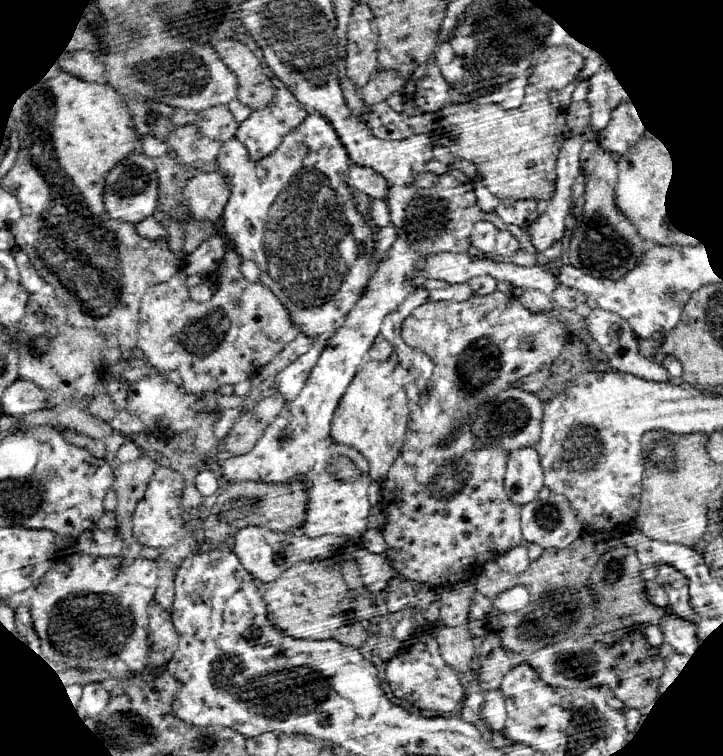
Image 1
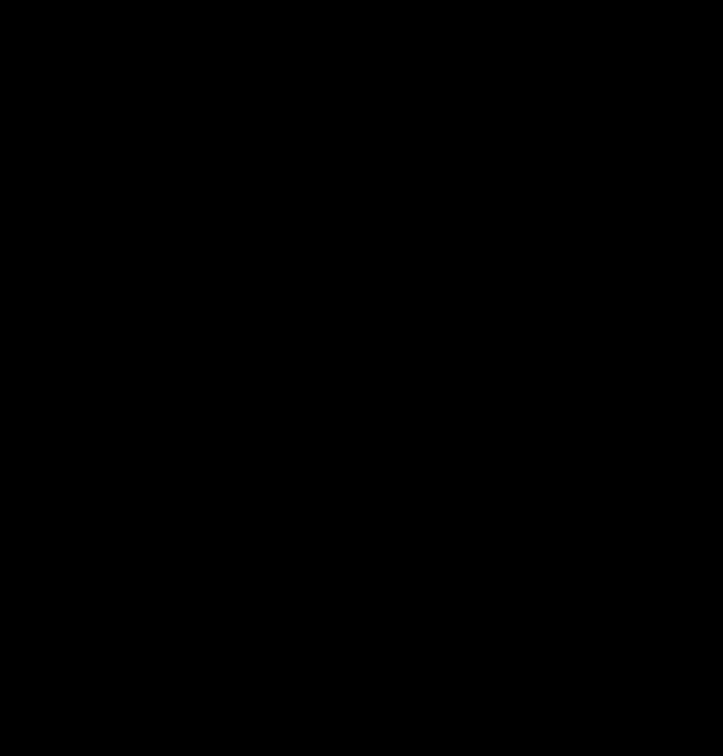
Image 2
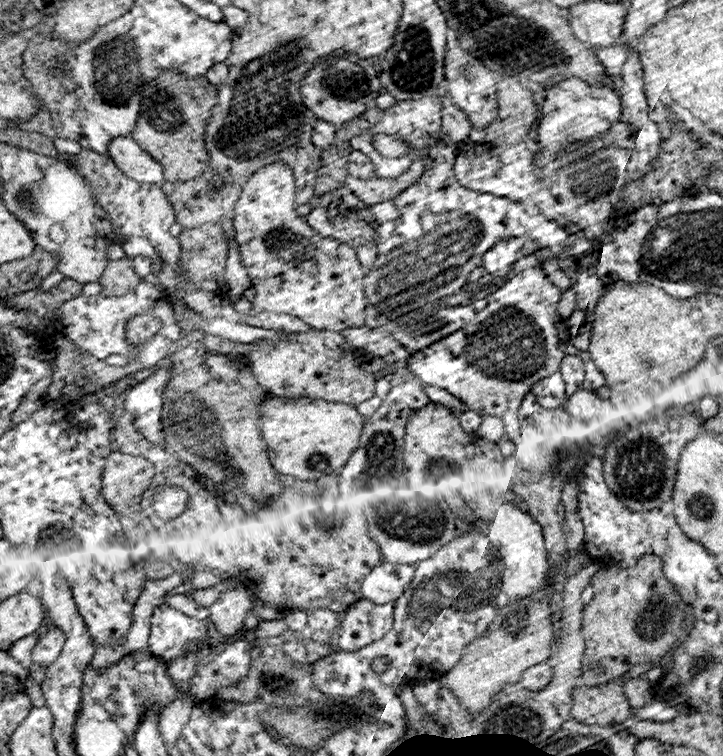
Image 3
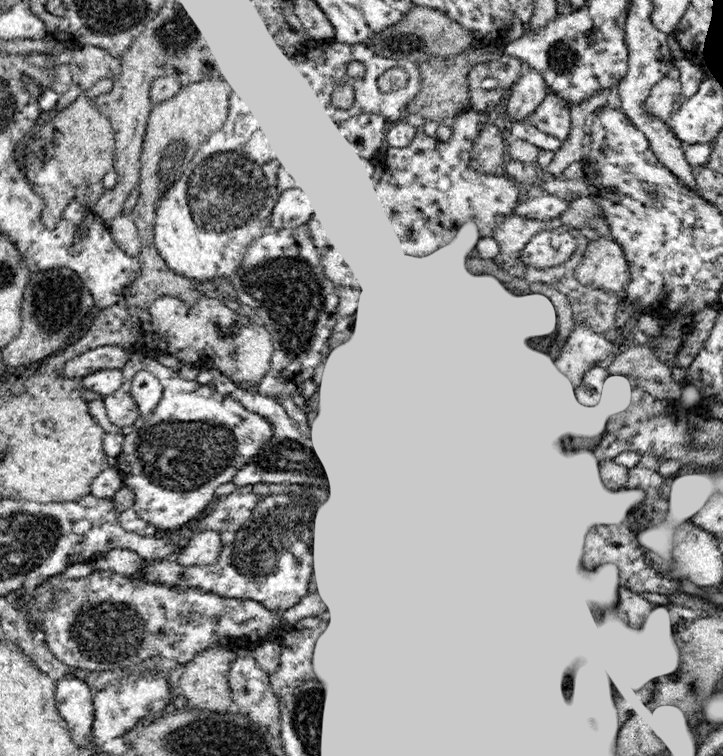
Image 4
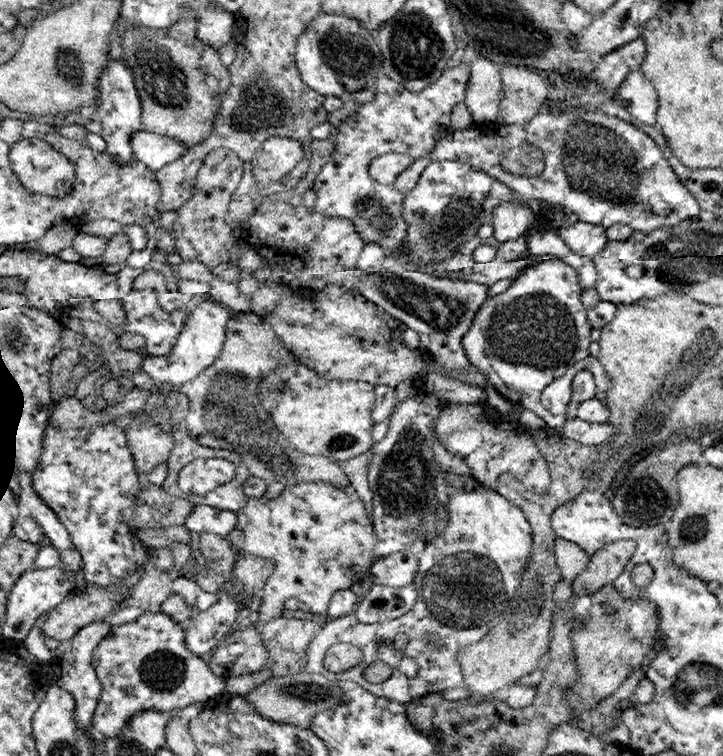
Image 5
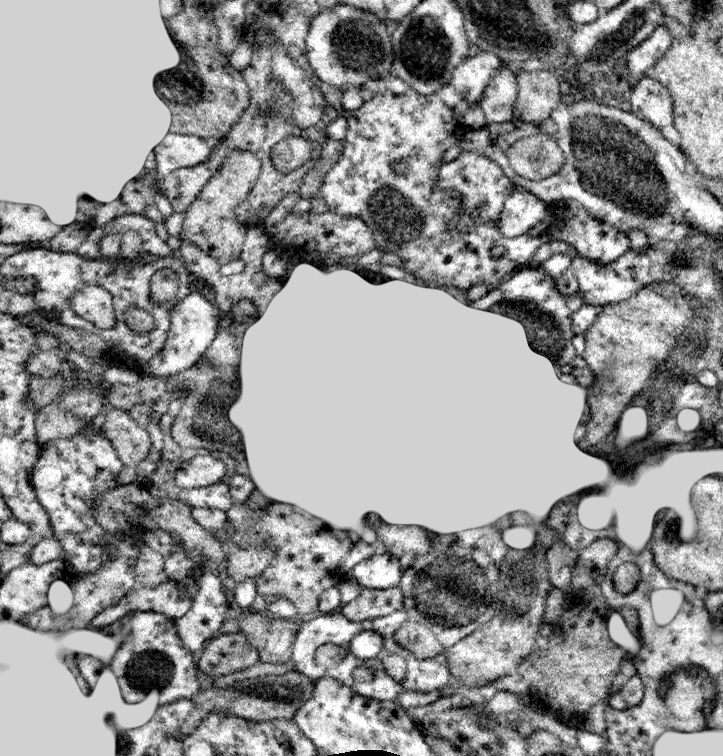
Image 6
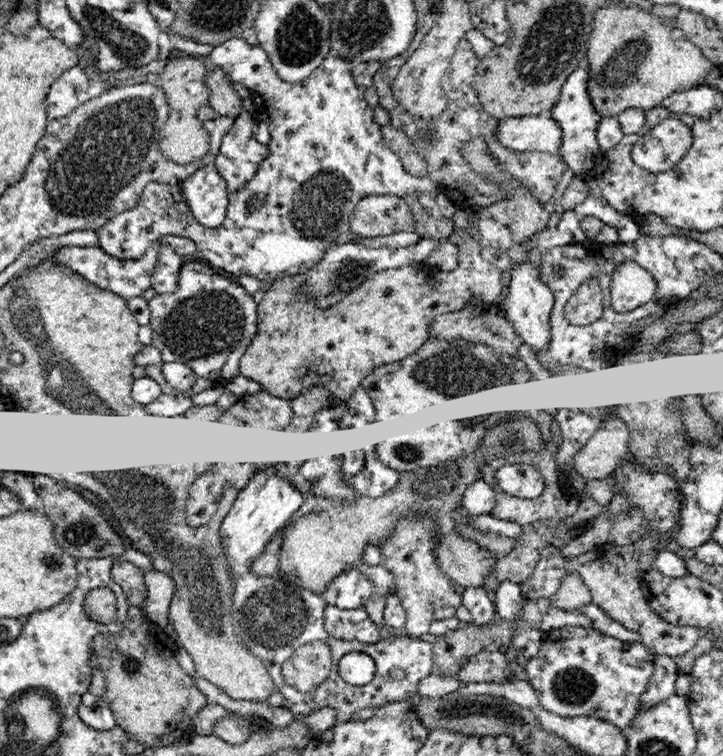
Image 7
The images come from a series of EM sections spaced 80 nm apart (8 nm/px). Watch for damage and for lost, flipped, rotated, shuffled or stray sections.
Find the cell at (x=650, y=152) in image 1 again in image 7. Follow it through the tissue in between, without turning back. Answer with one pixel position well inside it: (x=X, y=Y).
(x=7, y=568)

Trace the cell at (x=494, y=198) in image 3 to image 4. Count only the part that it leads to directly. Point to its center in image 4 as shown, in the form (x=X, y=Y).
(x=270, y=559)

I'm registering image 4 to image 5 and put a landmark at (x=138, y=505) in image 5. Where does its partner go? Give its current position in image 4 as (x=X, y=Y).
(x=610, y=215)

